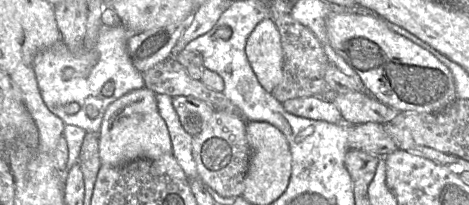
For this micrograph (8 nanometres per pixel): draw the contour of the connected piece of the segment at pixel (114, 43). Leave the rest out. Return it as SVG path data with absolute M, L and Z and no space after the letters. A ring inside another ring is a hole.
M102 25L93 49L74 53L60 42L40 51L34 59L33 68L42 99L48 109L65 123L63 136L67 141L69 153L66 167L60 171L63 188L68 171L79 163L81 145L86 132L99 134L108 106L126 93L146 87L143 73L134 67L128 54L127 41L132 34L137 33L130 32L124 25ZM108 82L112 82L115 87L111 96L103 94L103 88ZM72 102L78 103L80 109L75 114L68 114L65 106Z

